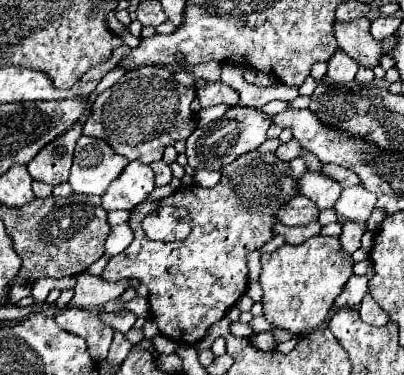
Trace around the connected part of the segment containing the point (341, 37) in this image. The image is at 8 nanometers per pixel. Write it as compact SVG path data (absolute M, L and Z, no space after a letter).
M360 18L358 22L336 22L336 40L338 46L358 62L362 68L374 68L382 58L388 42L378 42L372 38L368 30L368 18Z

